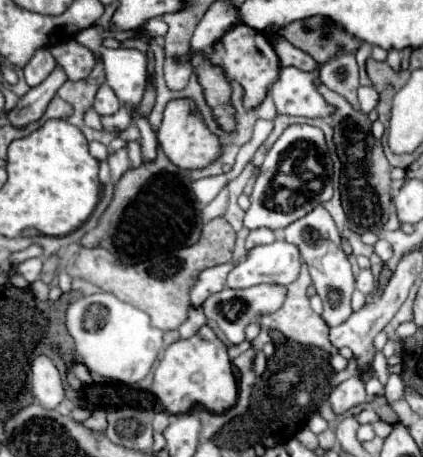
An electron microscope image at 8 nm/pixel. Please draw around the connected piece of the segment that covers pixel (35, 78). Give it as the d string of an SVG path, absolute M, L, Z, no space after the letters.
M47 47L37 49L35 55L29 59L29 63L23 67L25 81L29 87L37 87L39 83L45 81L45 77L57 67L57 61L53 59L51 51Z

